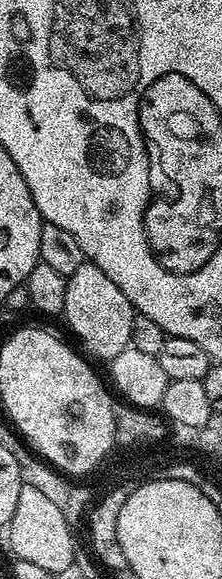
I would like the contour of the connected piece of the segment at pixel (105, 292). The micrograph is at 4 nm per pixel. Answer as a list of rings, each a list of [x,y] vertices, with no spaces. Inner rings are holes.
[[[86,262],[68,276],[62,320],[68,323],[69,330],[80,339],[79,347],[89,357],[97,356],[104,362],[110,362],[122,354],[122,350],[129,348],[132,342],[133,315],[134,309],[126,294],[122,294],[122,290],[118,290],[118,286],[114,286],[114,282],[110,282],[110,278],[98,270],[98,266]]]

